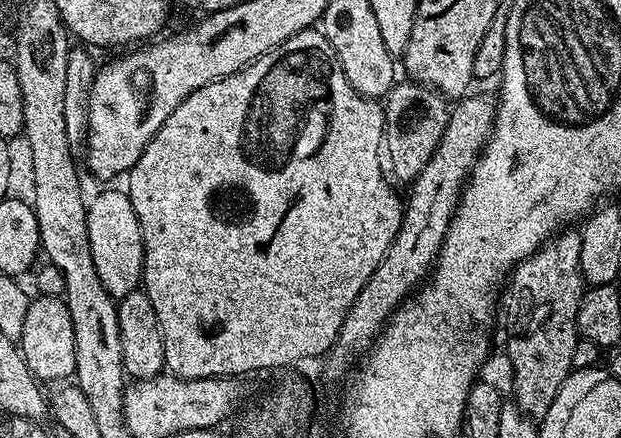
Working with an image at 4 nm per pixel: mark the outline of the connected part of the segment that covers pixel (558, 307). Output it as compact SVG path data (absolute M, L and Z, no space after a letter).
M569 227L564 231L558 232L556 235L549 238L548 241L542 245L541 249L528 257L526 261L518 263L516 269L513 270L511 278L507 283L507 293L509 289L509 298L506 299L505 305L509 310L505 313L505 333L510 337L509 341L509 361L513 364L513 397L518 409L522 413L525 413L528 417L534 419L540 419L547 415L547 411L551 407L551 403L555 403L555 395L559 395L559 387L563 387L563 383L573 372L574 367L571 363L571 355L575 355L575 347L579 340L579 334L577 332L577 312L579 311L579 305L585 295L587 288L586 281L581 276L580 271L580 243L581 234L576 228Z

